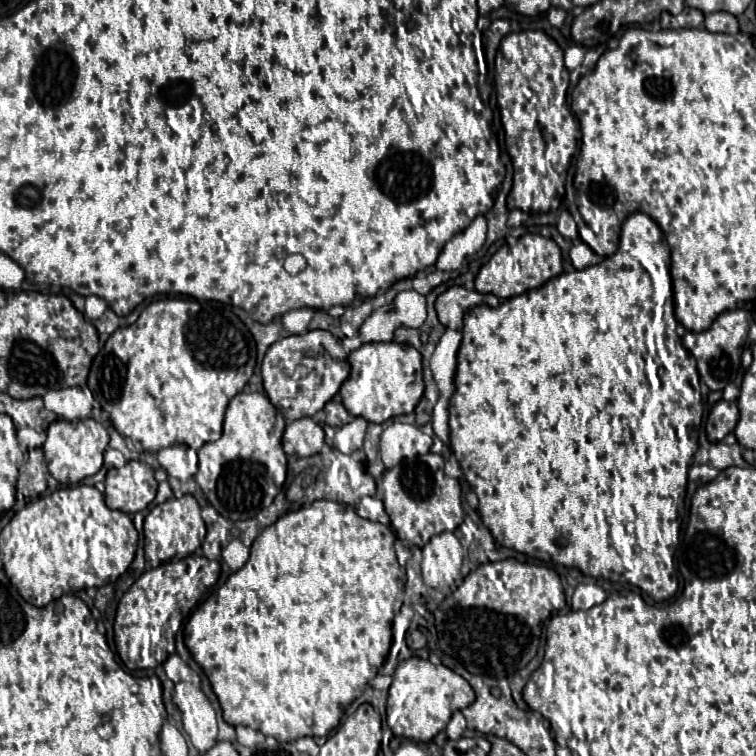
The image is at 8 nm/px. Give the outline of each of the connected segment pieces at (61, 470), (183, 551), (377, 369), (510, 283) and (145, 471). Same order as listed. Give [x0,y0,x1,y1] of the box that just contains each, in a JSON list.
[[42,418,108,484],[144,494,206,568],[340,344,424,424],[476,234,562,298],[106,462,156,512]]

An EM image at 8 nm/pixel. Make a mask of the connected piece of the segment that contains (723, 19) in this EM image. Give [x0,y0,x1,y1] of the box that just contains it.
[704,12,738,34]

